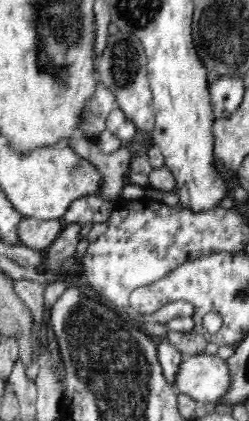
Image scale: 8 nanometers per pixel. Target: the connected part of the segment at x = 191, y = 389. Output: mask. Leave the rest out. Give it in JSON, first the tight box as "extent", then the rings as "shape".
{"extent":[174,354,232,403],"shape":[[[195,354],[182,359],[174,375],[174,389],[200,403],[222,402],[232,388],[232,371],[218,354]]]}

